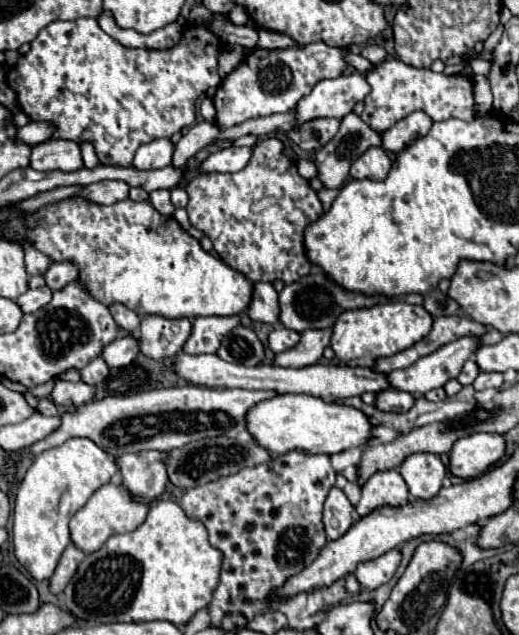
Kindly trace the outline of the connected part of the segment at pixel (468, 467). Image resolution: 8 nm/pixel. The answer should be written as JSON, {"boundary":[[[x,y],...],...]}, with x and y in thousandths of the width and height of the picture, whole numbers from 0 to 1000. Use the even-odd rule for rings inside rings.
{"boundary":[[[911,682],[888,688],[865,710],[865,742],[888,754],[923,751],[969,720],[969,707],[969,685],[958,682]]]}

